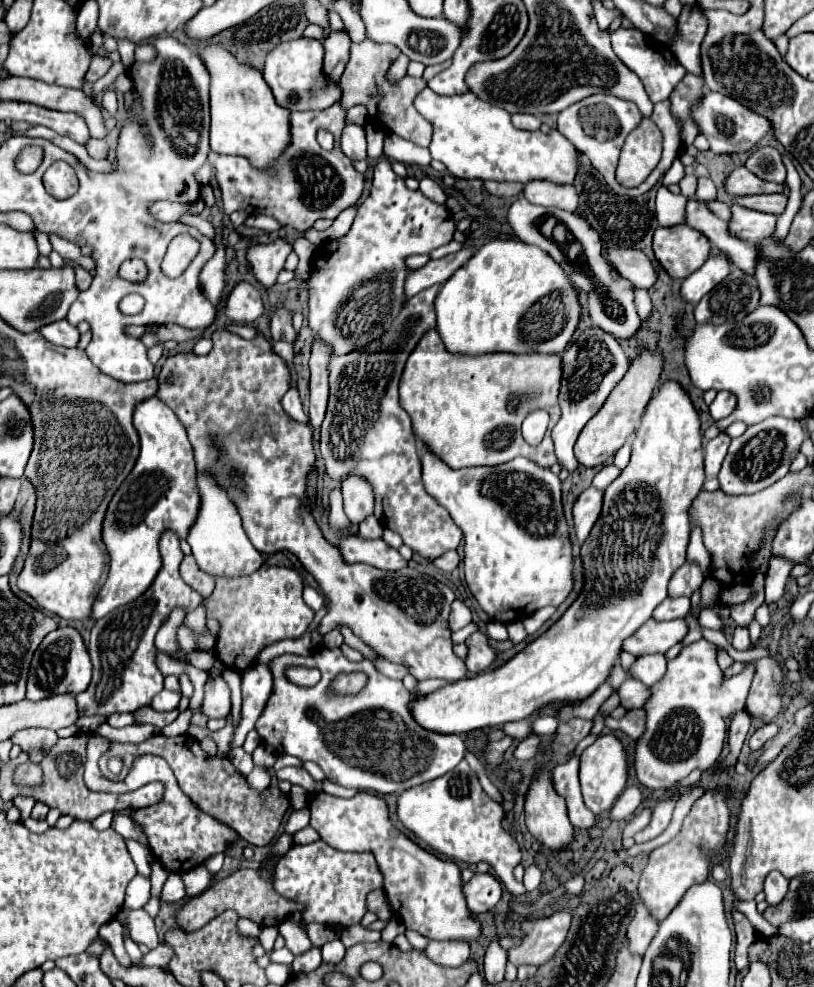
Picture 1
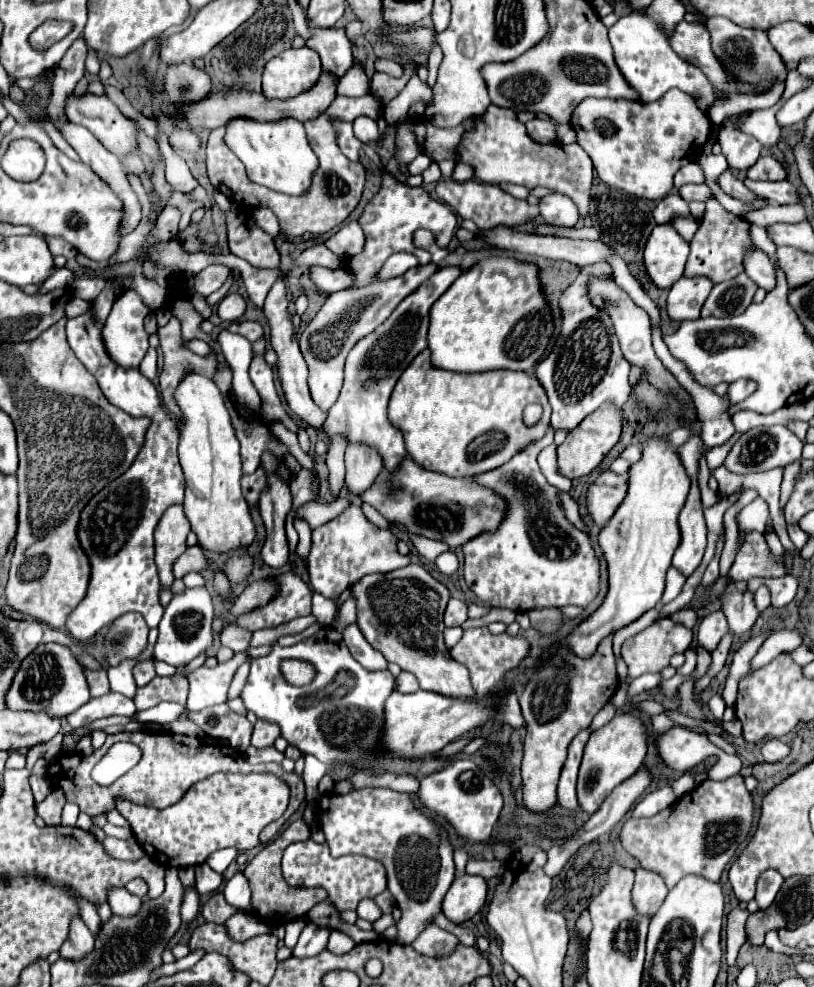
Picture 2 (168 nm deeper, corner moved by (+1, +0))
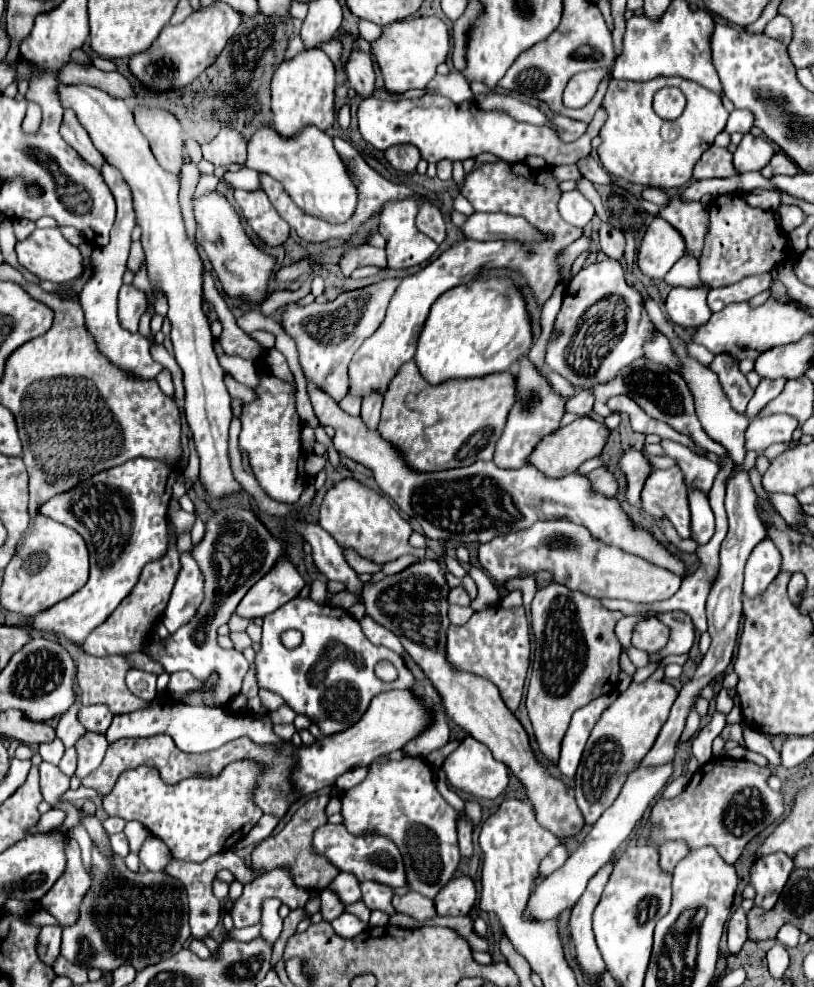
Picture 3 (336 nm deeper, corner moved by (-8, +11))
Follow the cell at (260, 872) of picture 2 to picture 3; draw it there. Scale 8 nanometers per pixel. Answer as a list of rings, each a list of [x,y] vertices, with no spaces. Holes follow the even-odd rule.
[[[323,793],[323,795],[313,797],[307,803],[303,803],[277,835],[267,837],[265,841],[261,841],[255,847],[252,852],[251,867],[261,871],[261,873],[285,867],[285,869],[289,869],[289,873],[291,873],[297,887],[303,887],[307,891],[323,891],[333,881],[333,877],[339,873],[327,859],[321,859],[319,855],[315,855],[311,851],[313,831],[327,823],[327,817],[325,817],[327,801],[329,801],[329,795]]]

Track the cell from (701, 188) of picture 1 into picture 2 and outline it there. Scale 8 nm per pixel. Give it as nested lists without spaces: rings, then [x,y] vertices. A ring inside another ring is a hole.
[[[716,198],[706,202],[706,214],[700,220],[698,232],[694,240],[690,242],[690,256],[686,262],[684,276],[696,278],[704,276],[712,280],[714,284],[726,282],[736,278],[740,272],[744,272],[744,256],[752,252],[756,246],[750,240],[750,224],[744,218],[736,218],[734,214],[726,212]]]

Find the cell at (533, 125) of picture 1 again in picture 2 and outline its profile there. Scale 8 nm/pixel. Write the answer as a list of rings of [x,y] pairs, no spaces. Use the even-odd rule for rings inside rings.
[[[530,120],[526,122],[526,130],[528,136],[532,136],[532,140],[540,142],[540,144],[556,144],[558,136],[556,136],[556,124],[550,120]]]

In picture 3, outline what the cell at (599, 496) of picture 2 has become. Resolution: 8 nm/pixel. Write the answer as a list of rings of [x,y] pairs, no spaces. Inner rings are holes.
[[[631,449],[631,451],[625,451],[623,457],[619,459],[619,469],[627,479],[627,489],[625,489],[627,503],[639,505],[639,495],[641,495],[647,475],[651,473],[651,465],[647,463],[647,459],[641,451]]]

